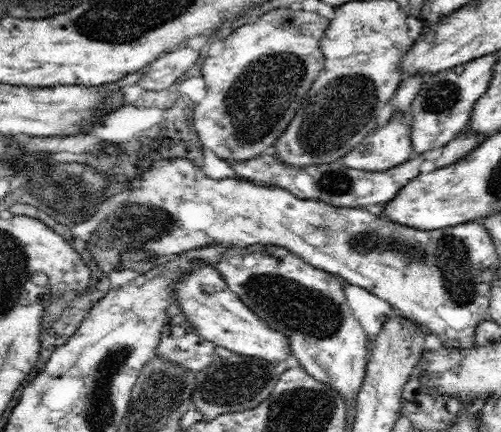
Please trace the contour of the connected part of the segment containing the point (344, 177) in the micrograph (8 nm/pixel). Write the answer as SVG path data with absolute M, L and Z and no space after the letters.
M422 153L414 154L406 162L382 172L370 172L346 167L334 161L323 165L310 165L307 167L292 167L286 165L275 155L263 154L256 158L248 158L244 162L229 162L238 178L256 179L266 182L268 186L279 186L289 190L302 200L314 199L327 202L338 208L363 207L366 204L389 203L397 192L410 182L418 173L420 165L424 162Z

